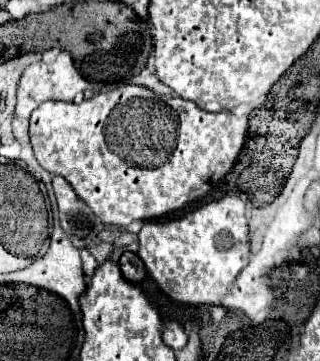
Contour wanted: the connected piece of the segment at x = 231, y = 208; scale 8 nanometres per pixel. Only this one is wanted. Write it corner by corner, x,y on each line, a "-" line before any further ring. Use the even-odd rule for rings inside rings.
227,194
221,200
213,200
189,211
183,218
157,224
147,222
139,232
137,254
143,260
149,276
175,302
191,306
221,302
235,276
247,266
249,258
249,228
241,198
-
157,224
161,224
161,234

